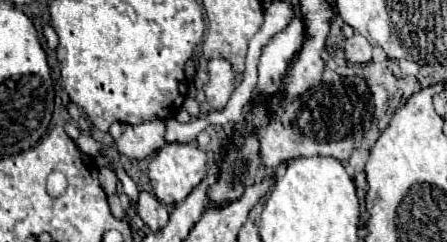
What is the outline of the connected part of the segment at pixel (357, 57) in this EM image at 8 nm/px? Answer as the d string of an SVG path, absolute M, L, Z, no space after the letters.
M356 32L352 38L344 42L344 54L346 60L352 64L368 64L372 58L372 44Z

